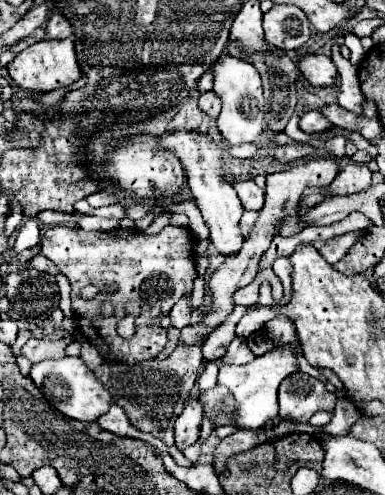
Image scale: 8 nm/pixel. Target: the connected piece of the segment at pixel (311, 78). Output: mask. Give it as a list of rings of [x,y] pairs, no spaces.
[[[303,55],[297,65],[313,87],[331,87],[337,81],[337,67],[327,55]]]

